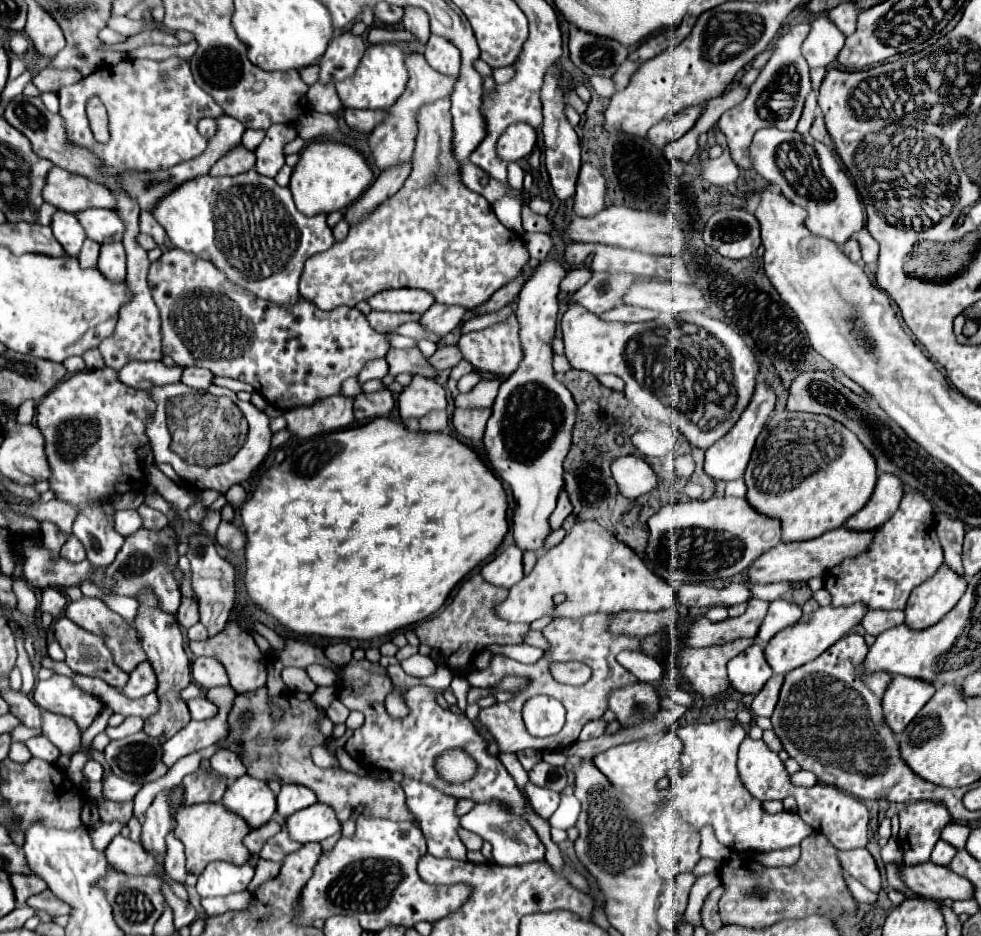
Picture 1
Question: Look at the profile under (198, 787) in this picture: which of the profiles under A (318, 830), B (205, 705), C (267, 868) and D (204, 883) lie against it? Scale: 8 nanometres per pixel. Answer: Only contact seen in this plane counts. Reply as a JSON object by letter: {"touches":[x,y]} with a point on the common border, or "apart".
{"A":"apart","B":"apart","C":"apart","D":"apart"}

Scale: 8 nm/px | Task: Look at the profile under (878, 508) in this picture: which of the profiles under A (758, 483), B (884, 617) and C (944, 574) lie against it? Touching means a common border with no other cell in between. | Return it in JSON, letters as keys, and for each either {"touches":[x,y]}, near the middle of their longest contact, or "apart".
{"A":{"touches":[865,502]},"B":"apart","C":"apart"}

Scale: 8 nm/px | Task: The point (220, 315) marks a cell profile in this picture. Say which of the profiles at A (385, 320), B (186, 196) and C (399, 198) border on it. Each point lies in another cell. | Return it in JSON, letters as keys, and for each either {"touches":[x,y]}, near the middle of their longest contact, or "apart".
{"A":{"touches":[372,327]},"B":{"touches":[234,281]},"C":{"touches":[324,309]}}

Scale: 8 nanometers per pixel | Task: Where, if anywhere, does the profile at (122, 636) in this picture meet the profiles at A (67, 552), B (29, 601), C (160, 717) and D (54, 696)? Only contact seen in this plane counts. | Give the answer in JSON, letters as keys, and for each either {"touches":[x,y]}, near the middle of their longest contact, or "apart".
{"A":"apart","B":"apart","C":{"touches":[141,639]},"D":"apart"}

